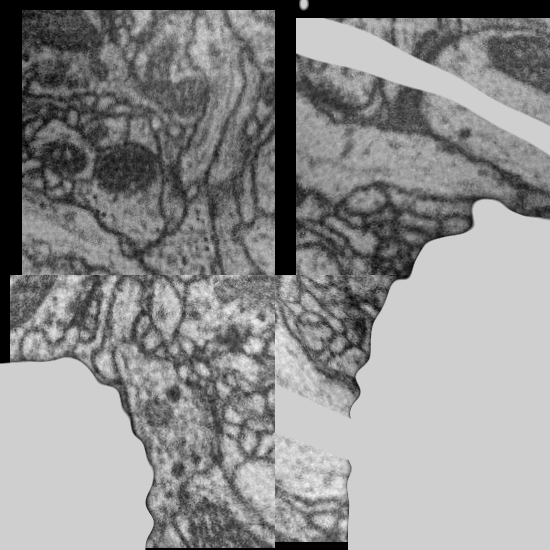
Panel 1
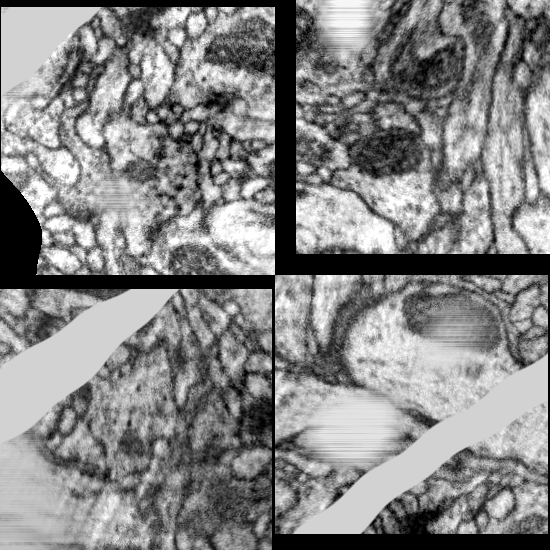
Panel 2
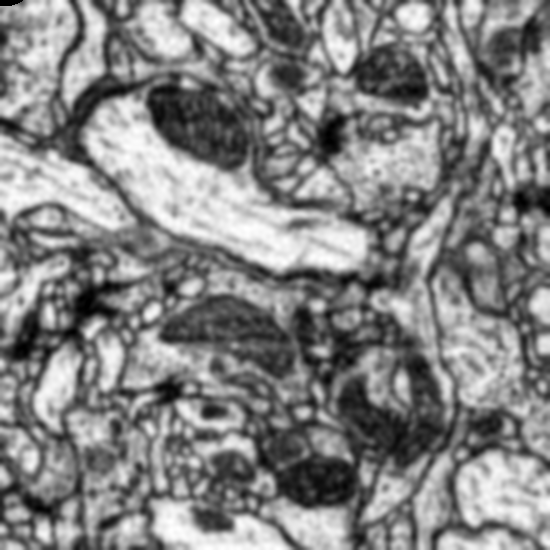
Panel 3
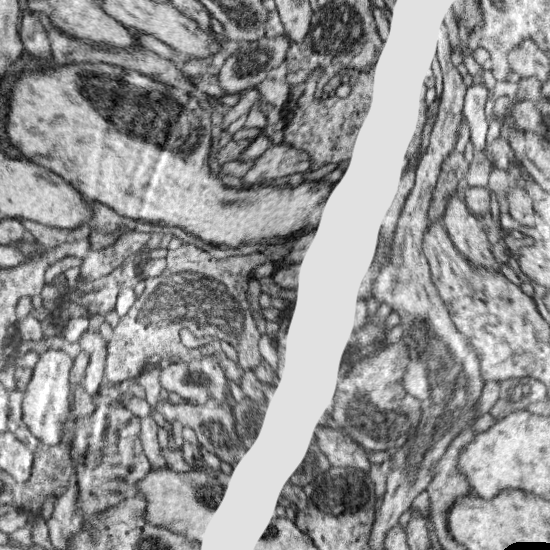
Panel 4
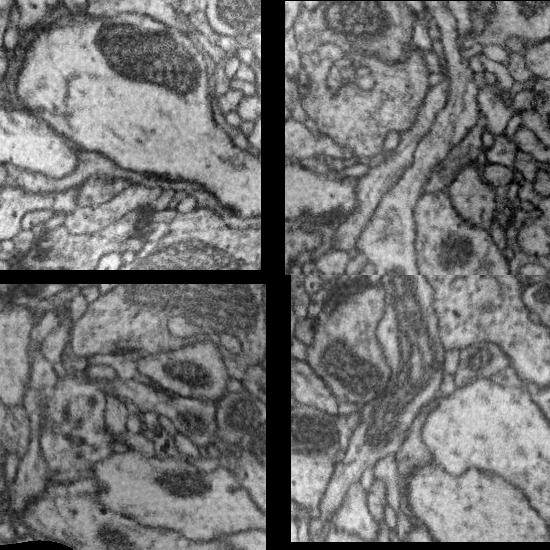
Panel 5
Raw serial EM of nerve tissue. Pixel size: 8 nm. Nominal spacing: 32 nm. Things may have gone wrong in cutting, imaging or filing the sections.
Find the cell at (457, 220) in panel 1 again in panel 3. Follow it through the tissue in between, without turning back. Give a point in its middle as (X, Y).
(103, 258)

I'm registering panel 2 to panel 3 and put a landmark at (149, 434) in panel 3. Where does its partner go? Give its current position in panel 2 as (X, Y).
(196, 145)

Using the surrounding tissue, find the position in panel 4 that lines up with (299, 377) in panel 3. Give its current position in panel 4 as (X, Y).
(252, 338)

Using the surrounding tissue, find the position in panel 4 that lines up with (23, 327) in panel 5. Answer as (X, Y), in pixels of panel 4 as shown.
(61, 371)

